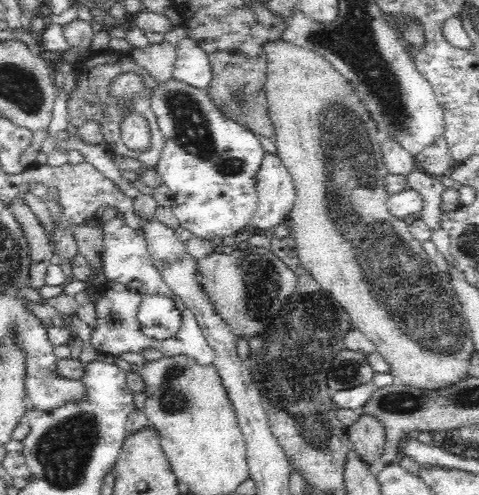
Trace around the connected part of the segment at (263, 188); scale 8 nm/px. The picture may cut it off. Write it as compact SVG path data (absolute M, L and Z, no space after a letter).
M273 152L263 155L257 193L259 203L251 227L260 232L272 229L283 221L288 222L296 196L294 183L279 155Z

